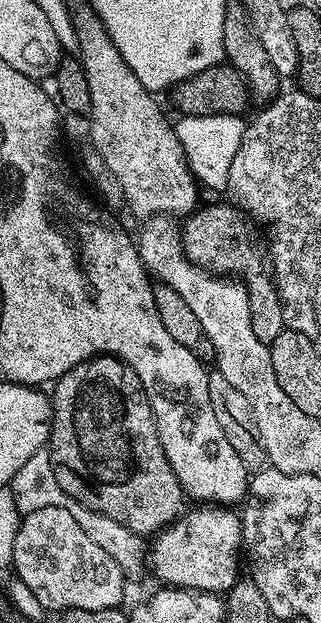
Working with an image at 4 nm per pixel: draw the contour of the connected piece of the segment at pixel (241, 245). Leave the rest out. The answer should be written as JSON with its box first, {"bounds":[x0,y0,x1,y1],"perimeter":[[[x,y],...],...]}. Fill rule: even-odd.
{"bounds":[182,204,285,343],"perimeter":[[[204,204],[182,222],[183,250],[194,265],[212,271],[222,271],[227,275],[238,275],[241,278],[243,284],[247,286],[253,331],[257,339],[270,343],[277,339],[277,335],[281,335],[285,328],[279,288],[275,286],[275,279],[265,260],[264,250],[262,253],[255,246],[255,237],[251,234],[252,222],[248,214],[234,204],[226,204],[207,206]]]}

